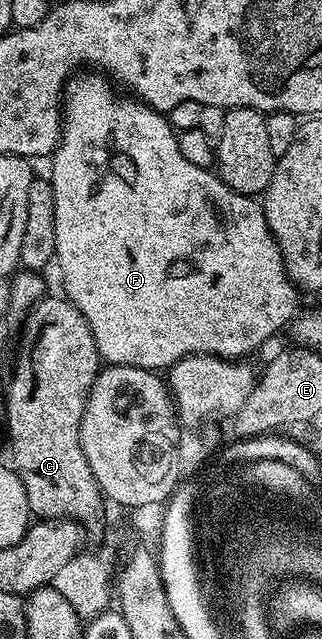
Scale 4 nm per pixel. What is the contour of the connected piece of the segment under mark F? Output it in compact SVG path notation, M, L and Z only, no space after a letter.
M81 72L69 79L63 95L61 143L51 155L55 192L55 266L61 269L64 297L83 312L95 336L97 350L110 366L134 366L154 372L164 371L188 354L214 354L216 358L241 360L252 350L261 350L264 341L285 326L288 327L299 313L299 291L287 276L283 256L265 219L265 207L256 197L235 192L212 169L195 168L179 152L177 134L162 111L153 110L143 101L113 91L114 83L101 72Z

